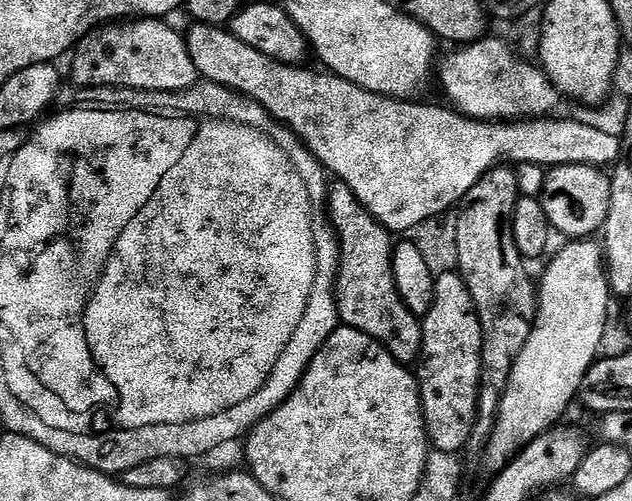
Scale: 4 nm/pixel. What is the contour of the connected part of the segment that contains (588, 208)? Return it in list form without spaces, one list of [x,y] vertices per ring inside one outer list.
[[[583,165],[554,167],[546,174],[539,200],[554,232],[569,235],[570,240],[596,236],[607,221],[611,202],[610,176],[604,170]]]

